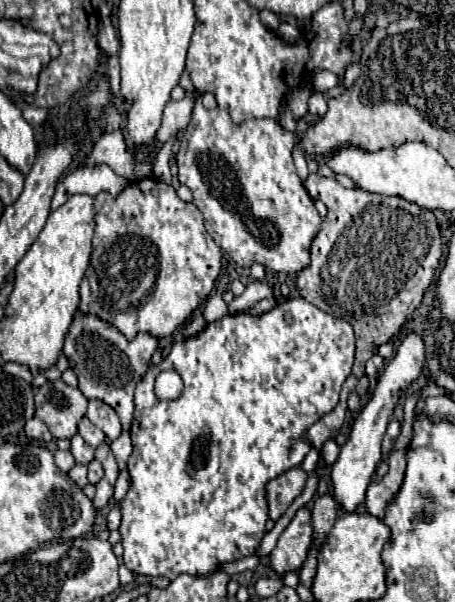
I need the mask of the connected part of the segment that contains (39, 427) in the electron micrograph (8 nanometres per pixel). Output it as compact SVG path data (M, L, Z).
M33 417L33 419L25 425L25 433L27 433L27 437L33 439L33 441L41 441L41 443L51 443L51 441L53 441L47 425L45 425L43 421L39 421L37 417Z

